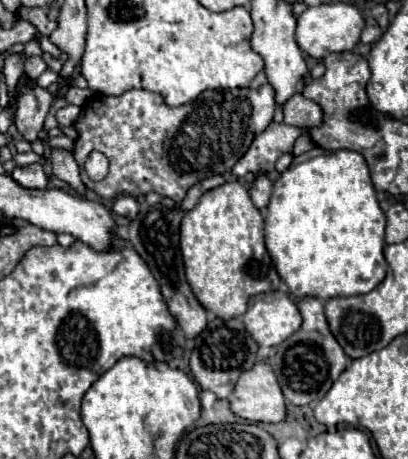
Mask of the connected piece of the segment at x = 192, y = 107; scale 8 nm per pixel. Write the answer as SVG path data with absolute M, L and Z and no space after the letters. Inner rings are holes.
M264 84L258 90L252 90L252 88L206 90L196 100L182 104L178 108L166 106L160 94L148 92L148 90L128 90L120 96L94 96L82 108L80 116L74 122L78 138L74 142L72 154L80 166L82 182L86 184L86 188L96 192L102 200L116 198L118 194L138 198L138 196L146 196L150 192L156 192L156 194L172 198L176 204L180 204L184 200L186 192L194 184L198 184L214 174L230 172L232 166L248 150L254 136L260 134L272 122L274 110L276 110L274 88L270 84ZM112 124L114 124L114 130L118 132L118 146L112 146ZM92 150L102 152L110 160L110 172L102 182L90 180L88 174L84 172L84 162Z

